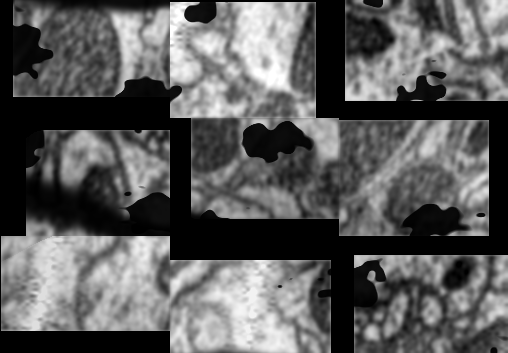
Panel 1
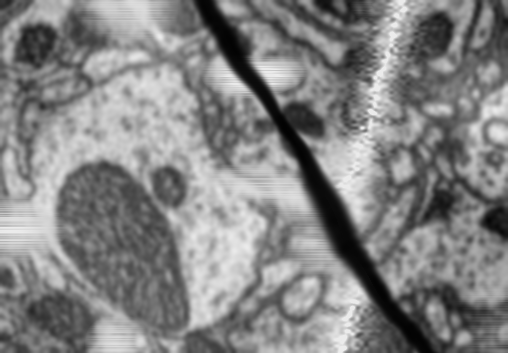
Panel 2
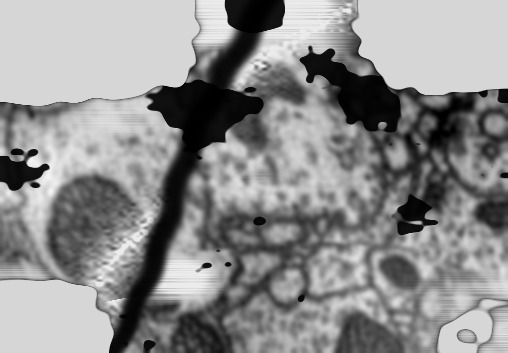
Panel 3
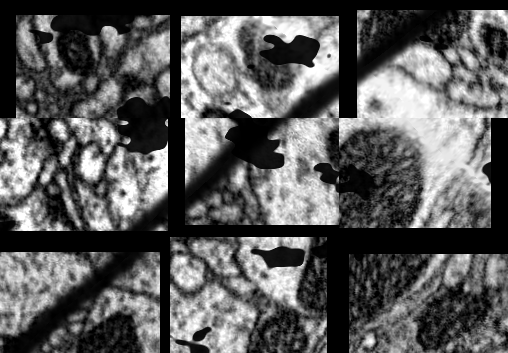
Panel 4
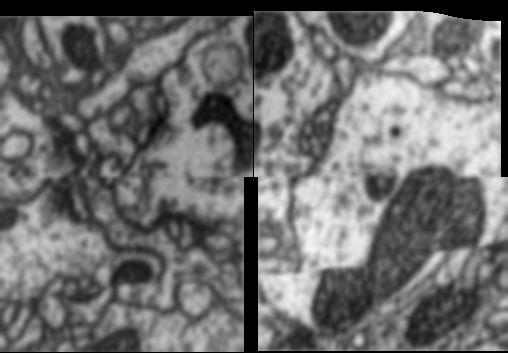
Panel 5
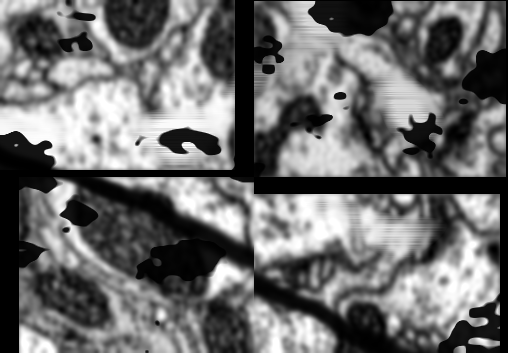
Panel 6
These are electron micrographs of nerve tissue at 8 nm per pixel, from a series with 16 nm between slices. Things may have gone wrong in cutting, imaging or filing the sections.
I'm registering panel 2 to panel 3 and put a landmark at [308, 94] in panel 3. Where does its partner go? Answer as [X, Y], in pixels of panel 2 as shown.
[326, 125]

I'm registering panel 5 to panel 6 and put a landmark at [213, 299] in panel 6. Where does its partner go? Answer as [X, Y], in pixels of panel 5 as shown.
[307, 327]

